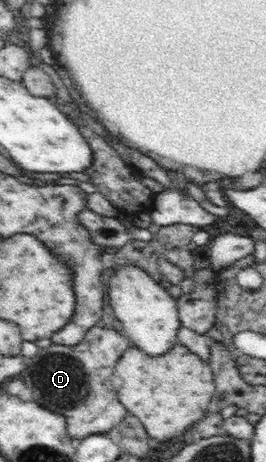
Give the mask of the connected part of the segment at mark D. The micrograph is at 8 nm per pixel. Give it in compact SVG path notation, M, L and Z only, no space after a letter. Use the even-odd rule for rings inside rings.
M101 323L89 329L77 345L51 344L40 348L34 357L25 360L27 371L23 371L21 378L37 403L67 417L67 431L75 441L91 434L105 434L127 415L121 401L117 401L117 389L113 389L111 377L113 367L131 346L121 333Z

